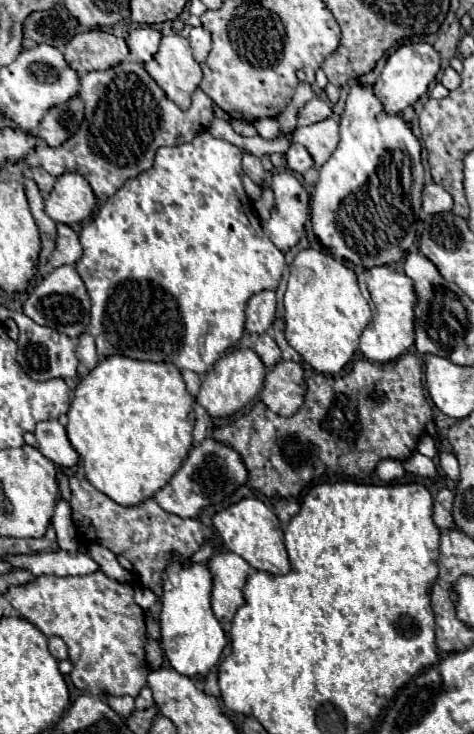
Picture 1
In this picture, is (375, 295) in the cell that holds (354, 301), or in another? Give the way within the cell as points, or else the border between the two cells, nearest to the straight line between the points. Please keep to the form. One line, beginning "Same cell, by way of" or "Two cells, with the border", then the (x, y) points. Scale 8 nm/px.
Two cells, with the border (357, 276), (360, 291), (370, 304), (372, 312), (371, 323), (361, 334), (358, 351)

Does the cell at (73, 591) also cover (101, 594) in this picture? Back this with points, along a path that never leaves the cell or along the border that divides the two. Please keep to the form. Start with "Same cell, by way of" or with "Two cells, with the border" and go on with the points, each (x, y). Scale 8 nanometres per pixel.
Same cell, by way of (85, 607), (93, 594)

